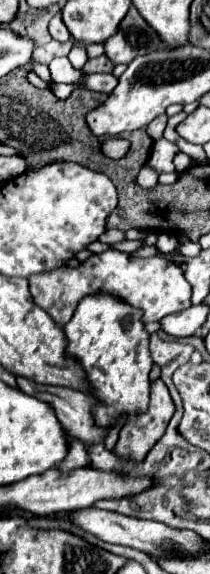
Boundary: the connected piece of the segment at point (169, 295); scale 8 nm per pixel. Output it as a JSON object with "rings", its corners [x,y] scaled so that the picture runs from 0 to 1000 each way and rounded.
{"rings":[[[562,436],[438,443],[362,467],[267,467],[267,474],[190,474],[171,481],[143,481],[133,498],[162,526],[190,537],[219,537],[219,544],[286,571],[343,554],[362,533],[410,512],[533,512],[629,537],[667,537],[686,561],[743,561],[790,547],[857,544],[914,533],[914,505],[857,463],[743,446],[629,449],[619,443]]]}

